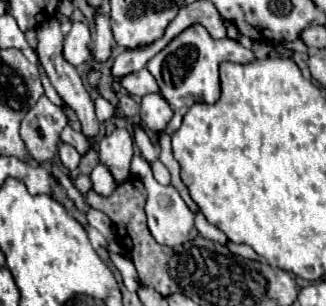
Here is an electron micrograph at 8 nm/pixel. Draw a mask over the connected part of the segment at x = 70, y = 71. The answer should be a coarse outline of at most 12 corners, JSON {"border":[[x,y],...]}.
{"border":[[56,19],[42,23],[38,55],[86,137],[100,123],[76,67],[62,55]]}

